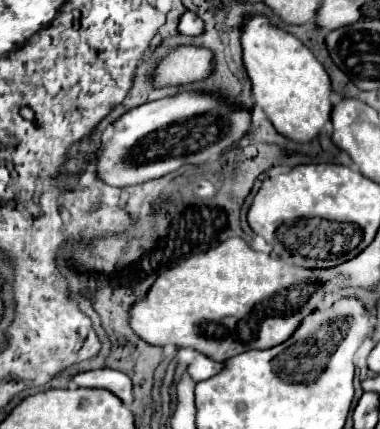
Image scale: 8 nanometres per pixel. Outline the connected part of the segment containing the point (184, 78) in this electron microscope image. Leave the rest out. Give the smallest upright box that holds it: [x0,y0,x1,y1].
[152,46,214,88]

